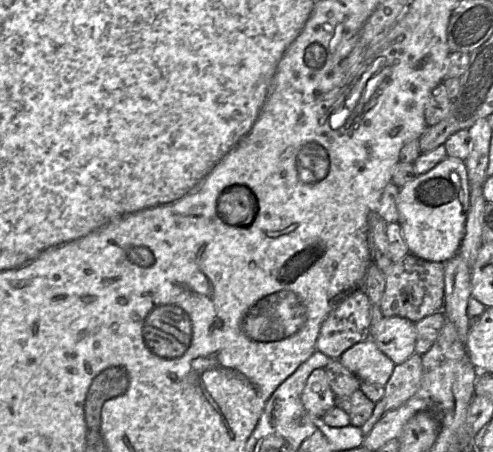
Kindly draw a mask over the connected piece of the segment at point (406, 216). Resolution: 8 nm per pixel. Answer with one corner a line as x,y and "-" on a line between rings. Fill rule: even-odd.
446,156
428,172
417,175
399,190
398,223
409,253
426,260
446,263
460,248
470,207
470,184
463,160

